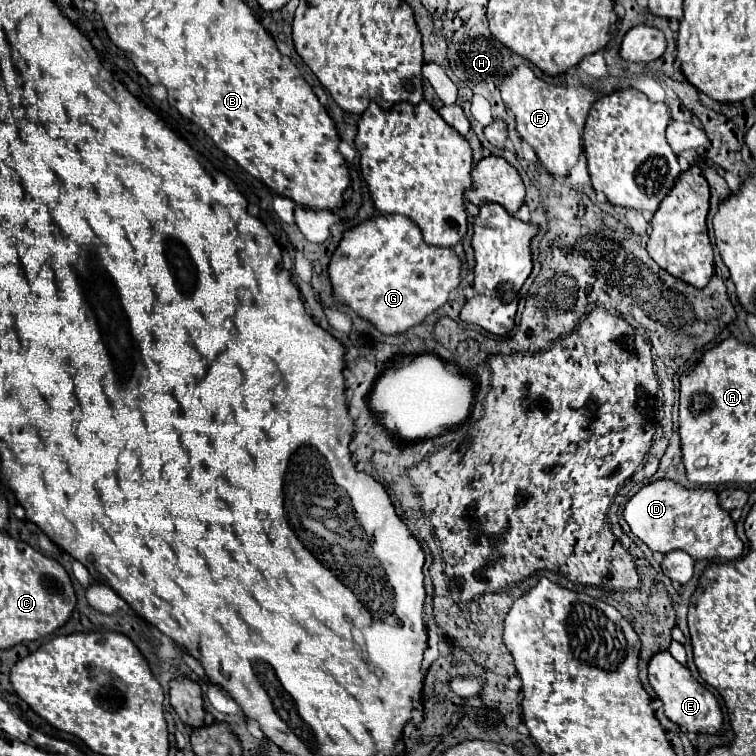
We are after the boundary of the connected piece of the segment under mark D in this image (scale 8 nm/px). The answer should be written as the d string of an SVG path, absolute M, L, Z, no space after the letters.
M652 480L626 502L622 516L632 534L640 538L652 552L668 554L672 550L684 550L694 560L716 556L736 560L744 548L736 536L730 514L720 508L718 494L714 490L684 488L672 480Z

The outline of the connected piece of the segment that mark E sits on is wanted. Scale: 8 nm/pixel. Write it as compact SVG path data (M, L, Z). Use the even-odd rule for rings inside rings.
M658 652L648 666L648 680L658 694L658 698L664 702L664 714L668 720L684 728L686 732L694 734L720 734L722 732L722 710L718 706L718 700L714 694L704 688L700 682L696 682L690 674L690 670L682 664L678 664L670 652Z

